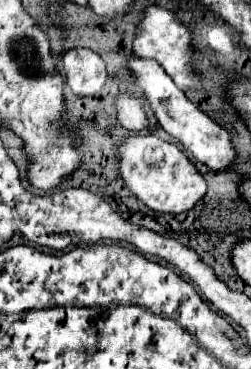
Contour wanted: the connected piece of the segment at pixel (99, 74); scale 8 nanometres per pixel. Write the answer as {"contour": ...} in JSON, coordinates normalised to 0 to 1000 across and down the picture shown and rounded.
{"contour":[[[359,130],[271,136],[247,157],[263,228],[303,260],[382,260],[422,222],[422,171]]]}

